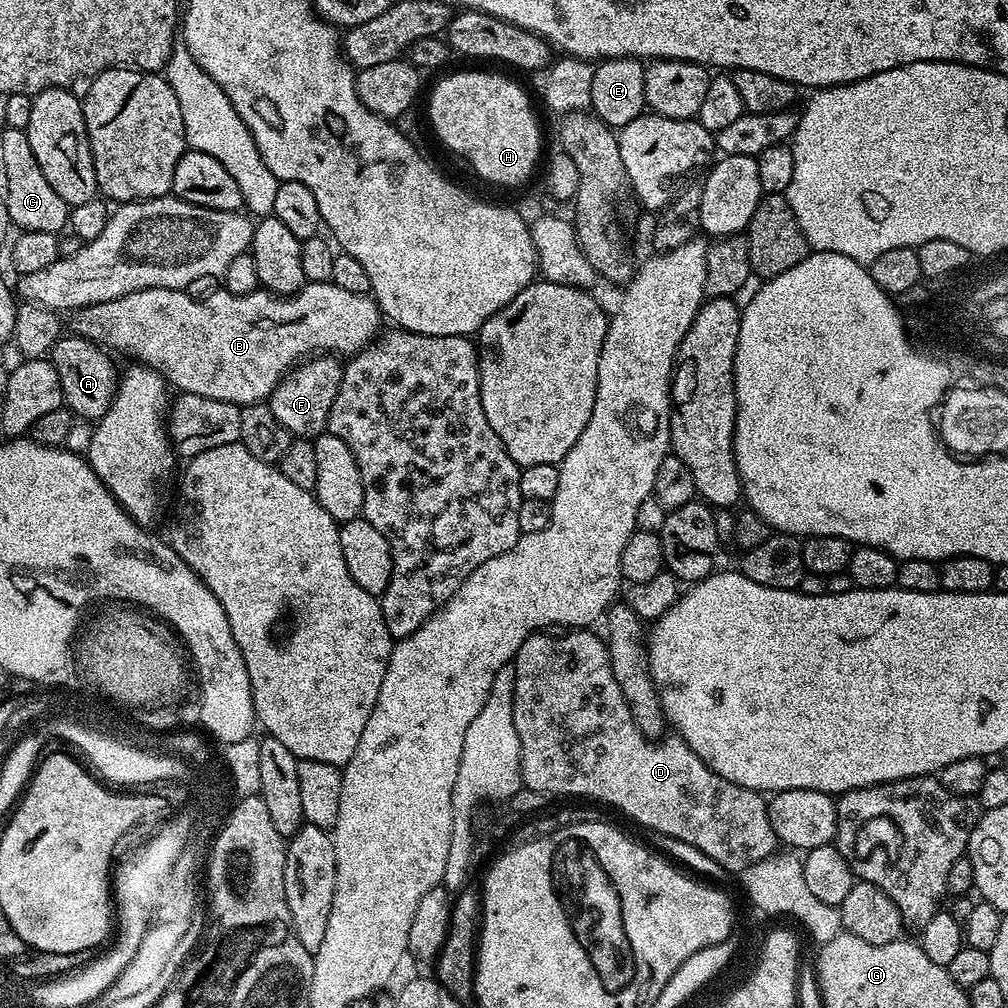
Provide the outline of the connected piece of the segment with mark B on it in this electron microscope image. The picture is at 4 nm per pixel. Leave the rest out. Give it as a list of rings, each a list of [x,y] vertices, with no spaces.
[[[331,282],[305,283],[300,291],[290,296],[277,296],[267,290],[235,296],[219,290],[210,293],[205,300],[195,300],[188,294],[179,288],[143,288],[101,304],[90,304],[75,313],[75,335],[108,350],[117,348],[133,356],[133,361],[155,368],[173,389],[180,388],[176,390],[181,393],[218,398],[222,402],[243,406],[267,401],[279,380],[283,380],[305,358],[319,352],[361,352],[376,339],[382,328],[380,306],[371,295],[350,294],[350,290],[341,290]]]

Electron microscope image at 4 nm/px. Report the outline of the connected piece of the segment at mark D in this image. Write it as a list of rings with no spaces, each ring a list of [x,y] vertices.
[[[568,630],[563,634],[564,636],[552,636],[556,634],[533,634],[526,638],[526,642],[522,642],[522,646],[516,652],[516,658],[514,661],[514,667],[516,670],[516,677],[514,678],[514,730],[518,730],[518,742],[520,743],[520,778],[523,784],[523,787],[529,788],[530,790],[546,792],[549,797],[556,798],[556,796],[589,796],[592,800],[601,800],[604,804],[609,804],[612,808],[617,808],[620,812],[625,812],[630,819],[633,820],[636,824],[641,824],[644,828],[649,828],[652,832],[661,832],[664,836],[669,836],[672,840],[677,840],[680,844],[689,844],[692,848],[697,848],[702,855],[705,856],[708,860],[713,860],[720,868],[725,868],[728,872],[736,872],[736,874],[743,873],[744,869],[749,868],[754,862],[759,860],[765,860],[767,856],[773,855],[777,851],[778,841],[774,830],[770,826],[770,818],[768,817],[768,800],[765,799],[761,793],[754,791],[752,788],[743,788],[738,786],[734,782],[730,782],[726,778],[722,778],[716,771],[709,766],[706,762],[702,762],[702,758],[698,758],[698,754],[694,754],[694,750],[690,750],[690,746],[686,741],[680,739],[679,735],[672,734],[672,737],[669,738],[665,744],[656,745],[658,743],[653,742],[651,739],[648,739],[638,730],[638,727],[634,724],[634,720],[631,718],[630,706],[626,702],[626,698],[622,694],[622,690],[618,686],[618,682],[614,678],[614,670],[612,669],[612,659],[608,656],[608,645],[603,639],[600,640],[598,637],[592,633],[592,630]]]

